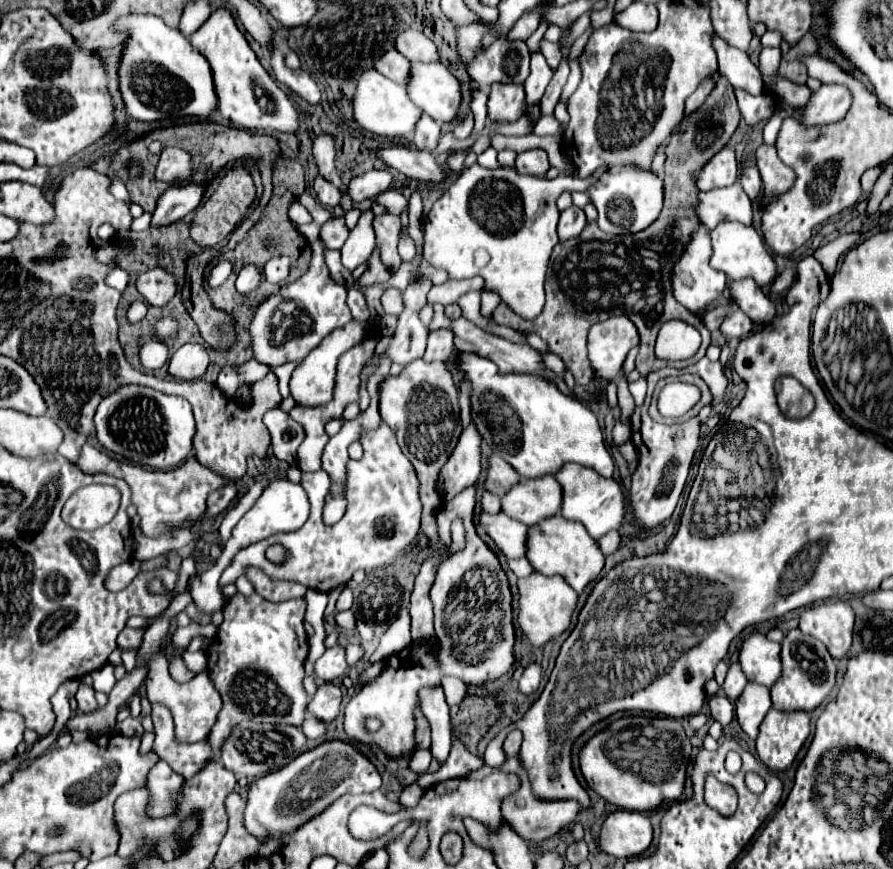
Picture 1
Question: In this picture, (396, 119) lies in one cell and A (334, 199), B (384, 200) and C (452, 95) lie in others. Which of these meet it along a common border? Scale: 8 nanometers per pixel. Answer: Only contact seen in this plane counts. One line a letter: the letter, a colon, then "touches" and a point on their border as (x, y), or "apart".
A: apart
B: apart
C: touches (412, 101)

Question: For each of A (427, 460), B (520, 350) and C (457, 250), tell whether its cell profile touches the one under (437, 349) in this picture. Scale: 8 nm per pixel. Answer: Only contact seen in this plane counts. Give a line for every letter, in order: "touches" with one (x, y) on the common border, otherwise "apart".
A: touches (435, 361)
B: touches (452, 336)
C: apart

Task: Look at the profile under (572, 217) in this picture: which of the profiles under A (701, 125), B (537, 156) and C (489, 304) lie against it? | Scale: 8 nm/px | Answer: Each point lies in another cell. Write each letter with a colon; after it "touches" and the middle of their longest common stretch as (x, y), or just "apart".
A: touches (576, 236)
B: apart
C: apart

